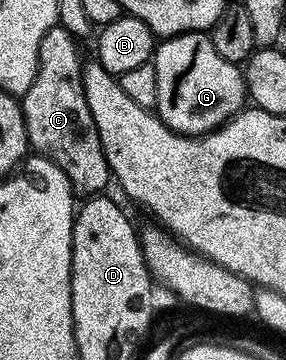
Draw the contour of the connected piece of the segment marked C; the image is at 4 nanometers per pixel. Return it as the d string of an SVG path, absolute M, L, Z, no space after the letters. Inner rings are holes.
M57 26L48 31L38 46L40 65L34 82L23 94L22 107L31 151L54 161L68 175L73 189L79 195L81 192L81 197L91 198L107 189L110 173L90 106L86 106L84 60L79 47L76 37L66 29Z

